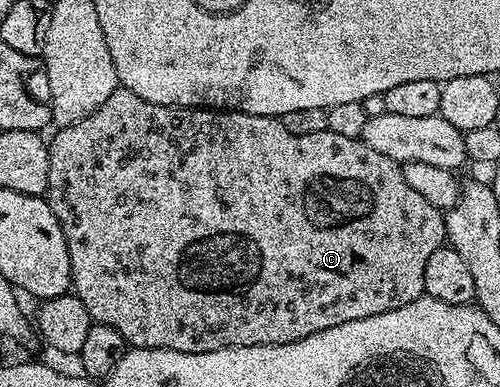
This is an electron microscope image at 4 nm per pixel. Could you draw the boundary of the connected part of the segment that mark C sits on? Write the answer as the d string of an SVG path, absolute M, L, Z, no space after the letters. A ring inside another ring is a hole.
M118 87L87 118L74 124L67 124L56 129L53 140L48 141L49 146L49 190L47 199L55 218L59 218L59 226L63 230L63 238L67 238L67 254L71 254L71 274L73 275L72 291L87 306L90 321L103 326L111 326L111 330L119 330L123 334L129 348L166 348L176 352L190 352L203 354L224 348L242 348L243 346L263 346L264 344L290 344L299 342L299 338L307 338L311 334L319 334L323 330L331 330L331 326L343 326L343 322L355 322L359 318L371 318L375 314L387 314L387 310L395 310L399 306L407 306L415 302L424 293L423 270L427 266L427 258L435 254L446 243L445 218L442 209L431 206L423 194L418 194L403 178L403 170L397 161L387 158L387 154L379 154L371 150L362 140L343 137L333 132L320 132L319 134L291 134L287 126L276 116L256 116L236 110L214 110L211 108L172 108L155 102L147 102L147 98L139 98L131 90Z

